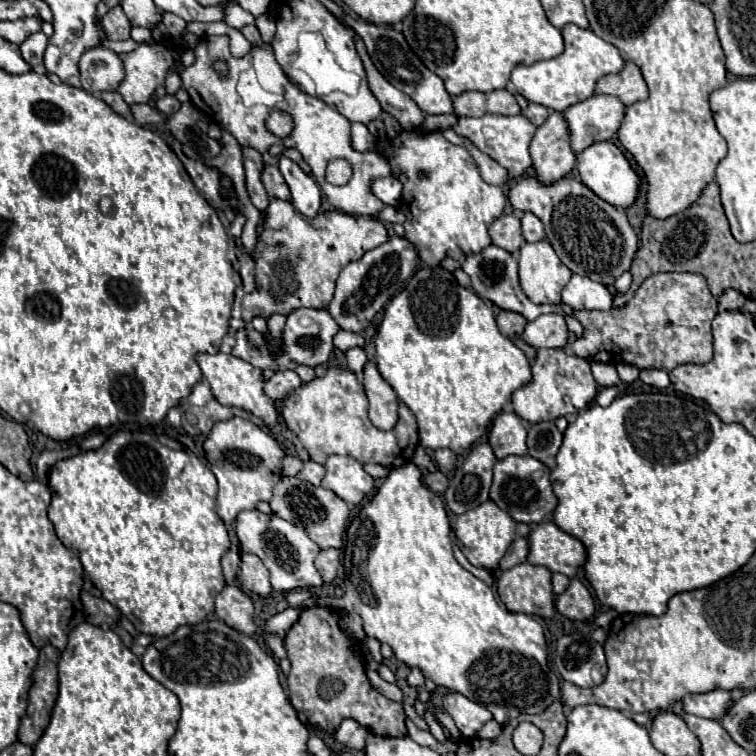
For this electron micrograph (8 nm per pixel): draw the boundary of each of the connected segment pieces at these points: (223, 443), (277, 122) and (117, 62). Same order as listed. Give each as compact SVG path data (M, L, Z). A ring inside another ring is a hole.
M243 418L217 422L205 440L203 450L219 482L217 514L225 524L231 524L241 510L251 510L257 502L271 500L271 490L281 478L281 458L285 452L263 428Z
M273 110L271 116L269 116L269 120L267 120L267 128L269 128L269 132L273 132L275 136L283 138L283 136L287 136L287 134L291 132L293 124L291 124L289 114L279 112L279 110Z
M95 46L81 56L81 86L87 92L115 92L125 78L125 66L111 48Z

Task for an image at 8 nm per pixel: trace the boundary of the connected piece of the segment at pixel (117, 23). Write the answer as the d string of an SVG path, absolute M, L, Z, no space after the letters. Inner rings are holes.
M121 6L111 8L103 16L101 28L109 40L129 40L131 38L131 24L129 24L125 12L121 10Z

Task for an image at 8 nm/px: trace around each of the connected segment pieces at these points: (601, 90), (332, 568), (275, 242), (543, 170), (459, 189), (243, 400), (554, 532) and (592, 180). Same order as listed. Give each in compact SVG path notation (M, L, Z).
M631 60L625 62L625 68L619 74L599 78L595 88L595 94L613 94L619 100L623 100L623 104L627 106L637 100L645 100L647 92L649 90L643 80L641 68Z
M329 548L329 550L321 550L317 560L315 560L315 566L323 578L325 584L329 584L335 576L337 576L337 568L339 568L339 550L335 548Z
M279 198L271 200L265 212L263 234L255 248L257 290L243 298L243 320L249 322L253 316L269 318L275 312L287 316L287 312L301 306L325 308L335 292L339 272L387 238L389 234L383 222L371 216L365 218L331 210L307 218L291 202L281 202Z
M553 112L547 122L537 128L529 152L539 180L547 184L563 178L573 170L575 154L563 112Z
M403 132L391 142L395 146L395 156L389 158L389 164L393 168L393 176L403 182L403 200L399 208L407 218L403 224L405 238L417 246L419 258L429 266L437 266L449 250L449 240L459 246L463 254L475 254L487 248L491 244L487 228L503 214L507 198L499 186L491 186L481 180L475 160L469 156L469 152L463 146L455 146L443 140L439 132L427 132L421 136L417 136L417 132Z
M223 352L197 354L197 364L199 364L203 376L207 378L207 382L211 384L211 392L219 404L229 406L229 408L243 408L243 410L251 412L253 416L259 416L267 426L277 424L277 410L269 402L269 398L263 394L263 380L261 380L259 368L253 368L245 360L239 360L231 354L223 354Z
M539 522L529 534L527 562L573 578L585 562L585 548L555 522Z
M609 140L605 142L595 142L583 152L577 154L577 170L587 188L591 188L599 198L607 200L609 204L617 208L627 208L635 202L637 198L637 188L639 188L639 176L623 156L623 152Z

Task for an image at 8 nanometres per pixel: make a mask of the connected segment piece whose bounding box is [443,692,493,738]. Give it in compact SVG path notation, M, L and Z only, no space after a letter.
M447 692L443 698L443 708L455 720L461 732L461 738L475 738L481 726L493 718L485 706L469 700L459 692Z

